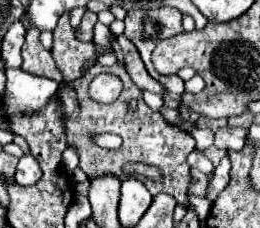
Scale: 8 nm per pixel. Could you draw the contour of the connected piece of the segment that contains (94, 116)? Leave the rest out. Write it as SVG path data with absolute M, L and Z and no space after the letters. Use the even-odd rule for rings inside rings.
M119 64L111 66L109 70L117 70L115 74L121 78L123 82L123 90L119 94L119 98L111 104L99 104L95 102L93 98L89 98L89 82L105 72L107 68L103 66L93 66L83 78L77 78L73 82L69 82L65 86L63 92L59 92L59 100L63 102L63 108L65 108L65 126L75 126L75 136L87 136L89 134L95 134L95 132L115 132L123 138L123 144L117 148L117 150L103 150L99 148L99 154L101 158L105 160L107 164L107 172L111 174L117 174L117 178L125 178L129 176L127 172L123 172L123 166L127 162L145 162L149 166L157 166L161 170L161 176L163 180L161 182L153 182L153 180L147 180L143 178L147 190L155 196L159 192L165 192L165 194L171 194L179 204L185 204L189 206L189 200L187 200L187 188L189 188L189 182L191 182L191 176L189 176L189 162L187 162L187 156L195 150L195 140L185 132L185 130L175 130L169 122L165 122L165 118L151 110L143 98L141 98L141 92L139 88L131 82L129 74L125 68L121 68ZM131 98L139 98L139 106L135 112L129 112L127 110L127 102Z

